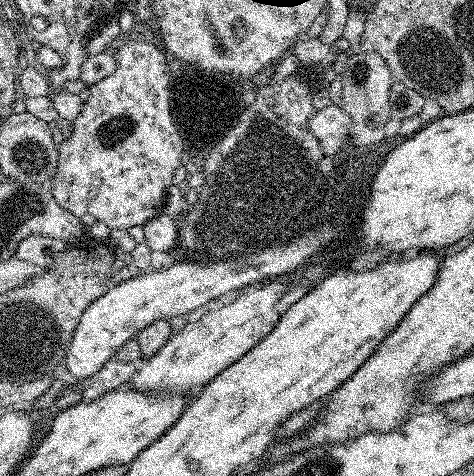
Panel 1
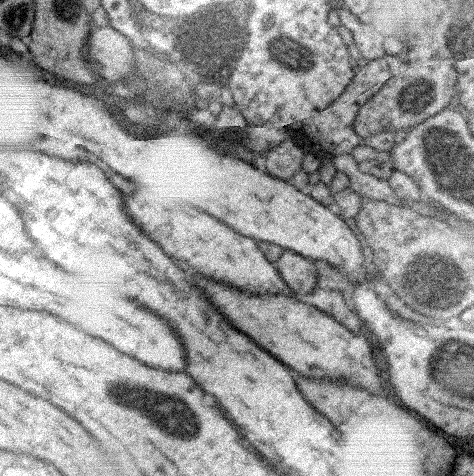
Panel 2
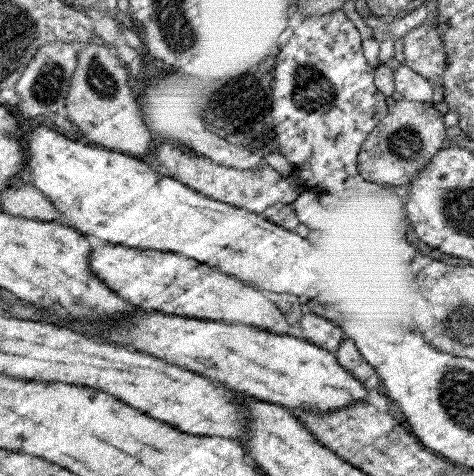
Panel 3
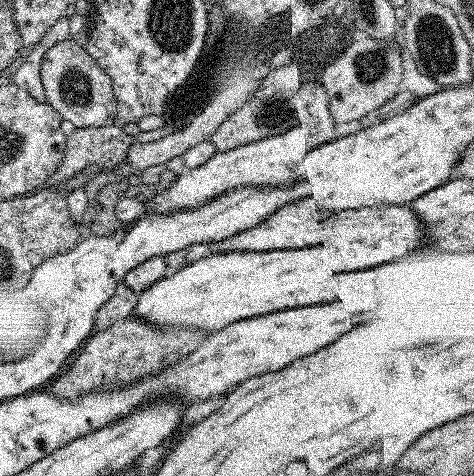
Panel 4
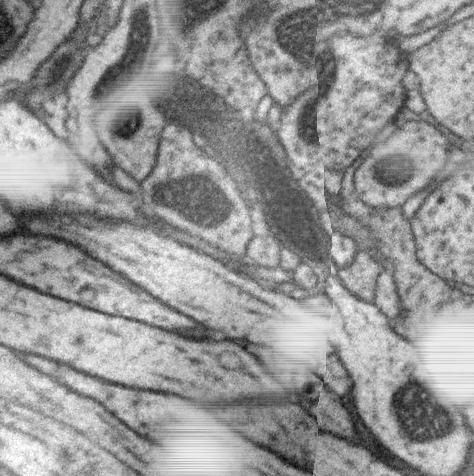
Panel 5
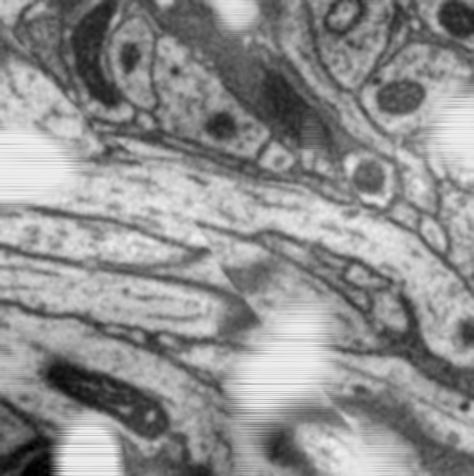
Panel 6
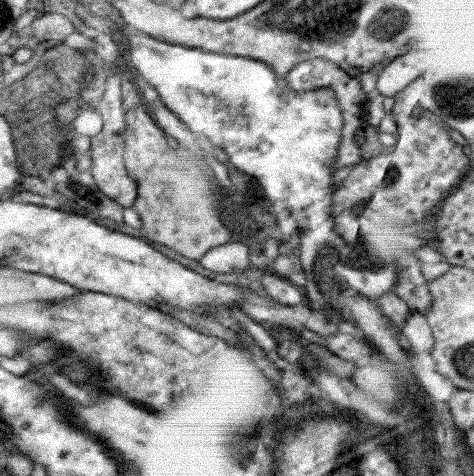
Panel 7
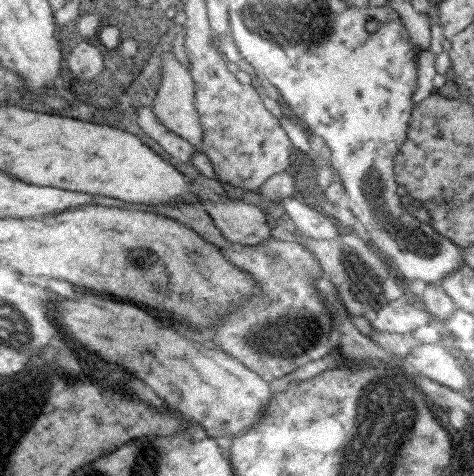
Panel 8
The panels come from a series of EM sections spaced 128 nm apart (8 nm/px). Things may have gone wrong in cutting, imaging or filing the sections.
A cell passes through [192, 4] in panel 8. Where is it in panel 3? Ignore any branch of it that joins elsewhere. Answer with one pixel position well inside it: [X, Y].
[252, 191]

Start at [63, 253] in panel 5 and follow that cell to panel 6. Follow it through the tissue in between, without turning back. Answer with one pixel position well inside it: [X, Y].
[20, 227]

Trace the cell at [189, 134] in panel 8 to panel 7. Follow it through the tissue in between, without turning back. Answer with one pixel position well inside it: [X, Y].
[107, 167]

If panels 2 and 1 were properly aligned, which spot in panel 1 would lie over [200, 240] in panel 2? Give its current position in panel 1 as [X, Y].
[242, 321]

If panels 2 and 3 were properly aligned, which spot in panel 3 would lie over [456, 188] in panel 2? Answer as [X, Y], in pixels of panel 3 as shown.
[459, 225]

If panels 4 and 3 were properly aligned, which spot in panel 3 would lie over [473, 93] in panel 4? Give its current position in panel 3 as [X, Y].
[11, 121]

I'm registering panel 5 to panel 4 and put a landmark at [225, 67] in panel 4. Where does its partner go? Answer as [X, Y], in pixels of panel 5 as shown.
[252, 162]

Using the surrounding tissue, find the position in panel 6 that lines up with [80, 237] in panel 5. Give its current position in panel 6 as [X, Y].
[122, 199]

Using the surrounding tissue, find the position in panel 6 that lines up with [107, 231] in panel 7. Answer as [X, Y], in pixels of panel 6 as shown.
[142, 146]

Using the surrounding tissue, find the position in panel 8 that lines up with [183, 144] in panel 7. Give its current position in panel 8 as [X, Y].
[240, 72]

